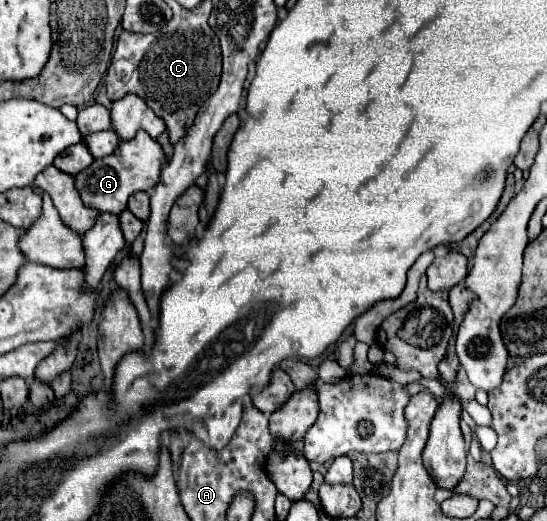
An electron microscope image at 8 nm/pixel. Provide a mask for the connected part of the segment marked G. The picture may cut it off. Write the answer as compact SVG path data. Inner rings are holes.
M138 131L138 135L130 141L122 141L120 147L114 151L114 155L94 159L94 163L76 175L76 187L82 195L82 201L88 207L94 207L102 213L122 213L126 209L126 203L130 195L138 191L150 193L154 185L160 179L162 165L166 161L162 145L152 139L146 131Z

